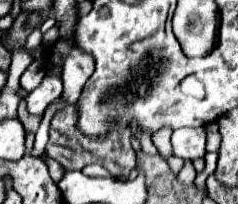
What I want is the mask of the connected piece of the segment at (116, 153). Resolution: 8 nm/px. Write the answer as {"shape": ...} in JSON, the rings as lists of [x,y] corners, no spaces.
{"shape":[[[66,104],[52,116],[46,154],[58,160],[64,170],[82,170],[88,164],[102,164],[116,180],[128,180],[130,172],[136,168],[136,152],[130,144],[130,128],[112,128],[108,136],[92,140],[76,128],[76,104]]]}

